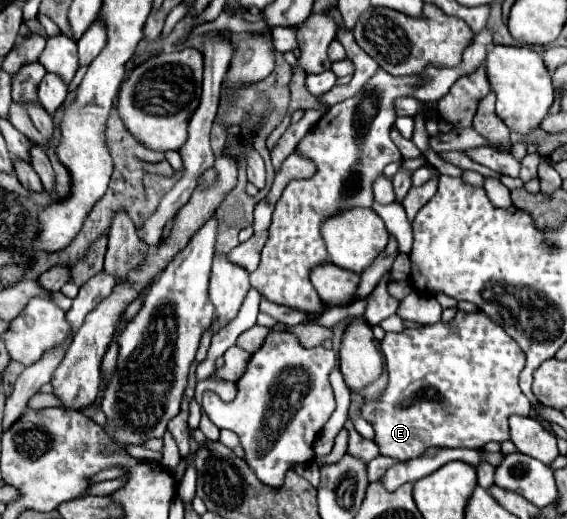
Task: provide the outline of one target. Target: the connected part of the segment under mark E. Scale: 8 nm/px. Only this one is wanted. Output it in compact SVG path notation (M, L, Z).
M458 311L454 315L452 321L444 323L444 321L438 321L434 325L424 325L424 327L414 327L414 329L404 329L400 333L386 333L386 337L382 339L380 343L380 349L382 349L382 355L384 355L384 361L386 361L386 369L388 369L388 387L384 391L384 395L380 397L380 403L364 403L362 405L362 417L372 423L374 431L376 431L376 443L380 447L380 453L382 455L388 455L388 457L396 457L396 459L414 459L414 457L420 457L424 453L424 449L428 447L470 447L470 449L482 449L488 441L506 441L510 437L510 427L508 427L508 419L510 415L530 415L530 401L524 397L524 393L520 391L518 387L518 375L520 371L524 369L524 363L526 363L526 355L522 351L522 347L502 329L502 325L498 325L496 321L492 321L486 313L482 311L476 311L476 313L464 313L464 311Z

